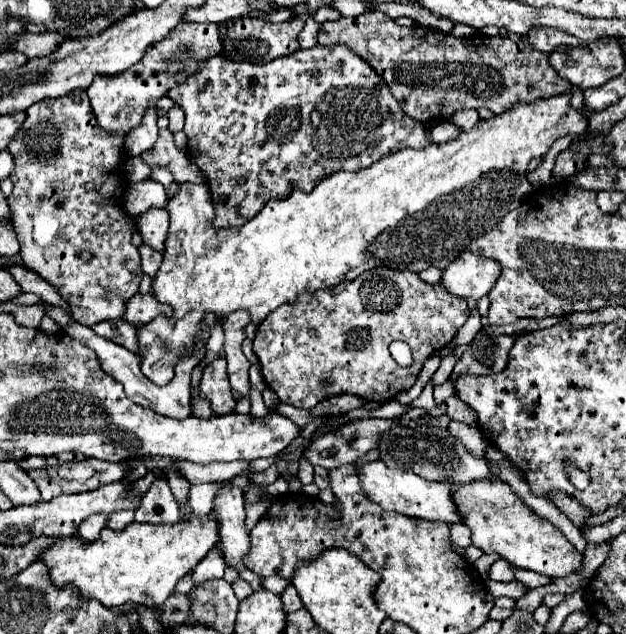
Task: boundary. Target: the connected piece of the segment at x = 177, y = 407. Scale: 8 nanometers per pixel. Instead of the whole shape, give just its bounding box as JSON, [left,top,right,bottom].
[41,301,205,419]

